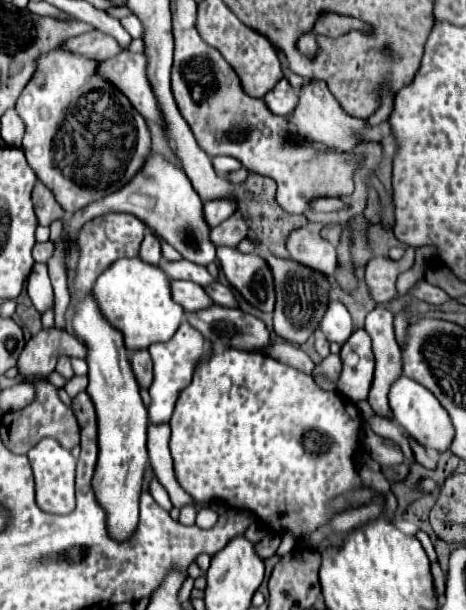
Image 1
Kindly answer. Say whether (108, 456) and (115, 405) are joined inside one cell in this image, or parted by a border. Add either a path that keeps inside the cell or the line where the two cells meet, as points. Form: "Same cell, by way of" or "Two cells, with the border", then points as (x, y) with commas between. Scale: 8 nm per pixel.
Same cell, by way of (115, 456)

